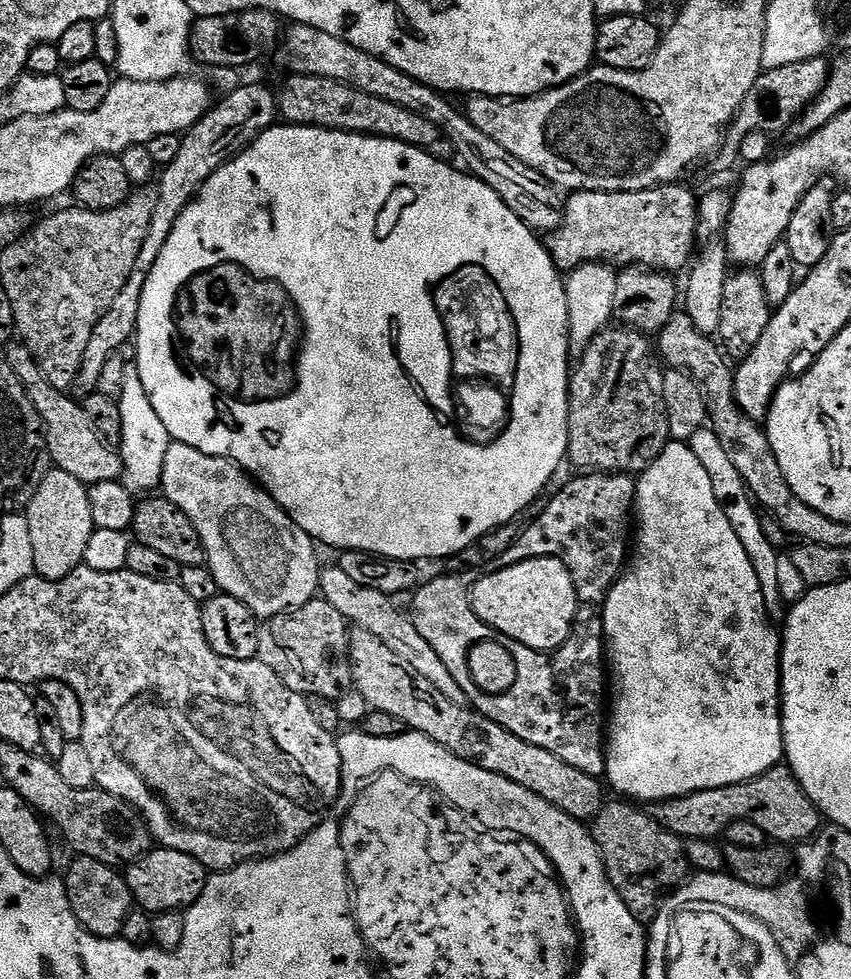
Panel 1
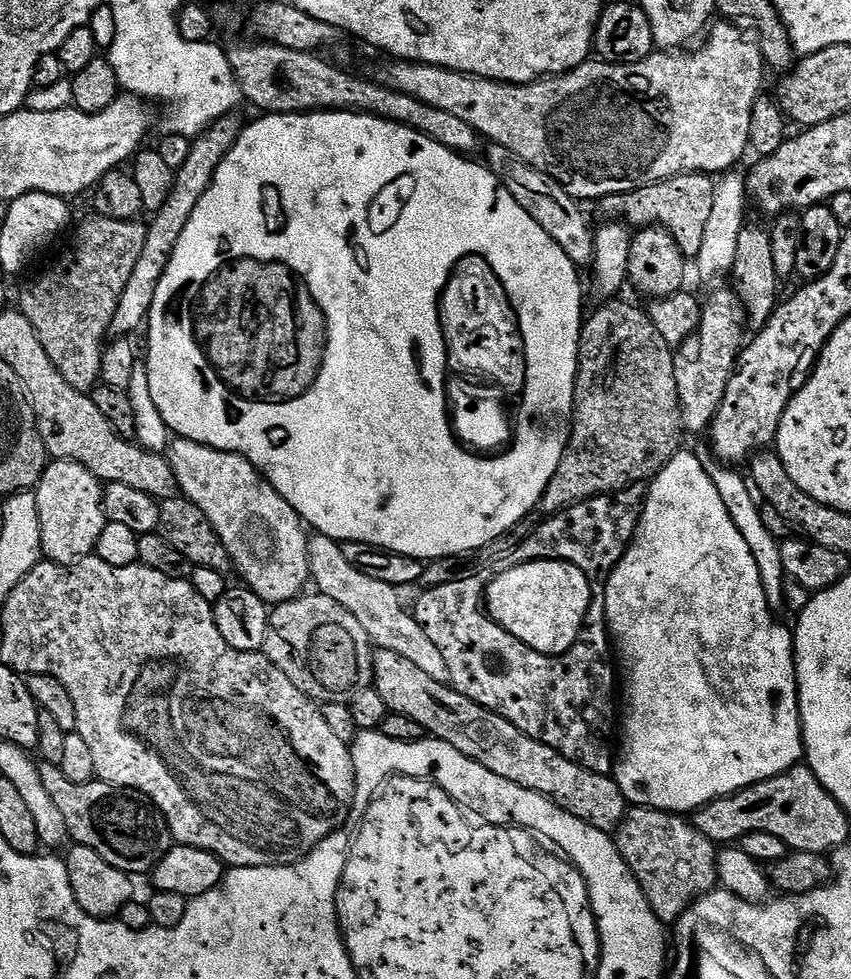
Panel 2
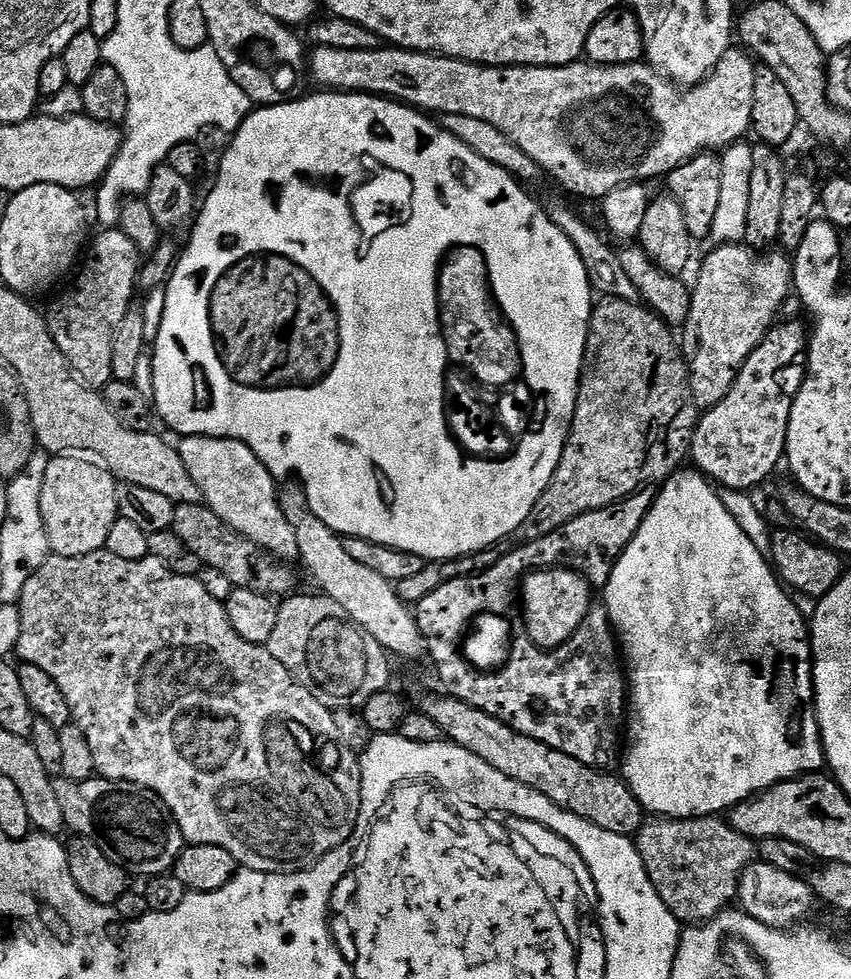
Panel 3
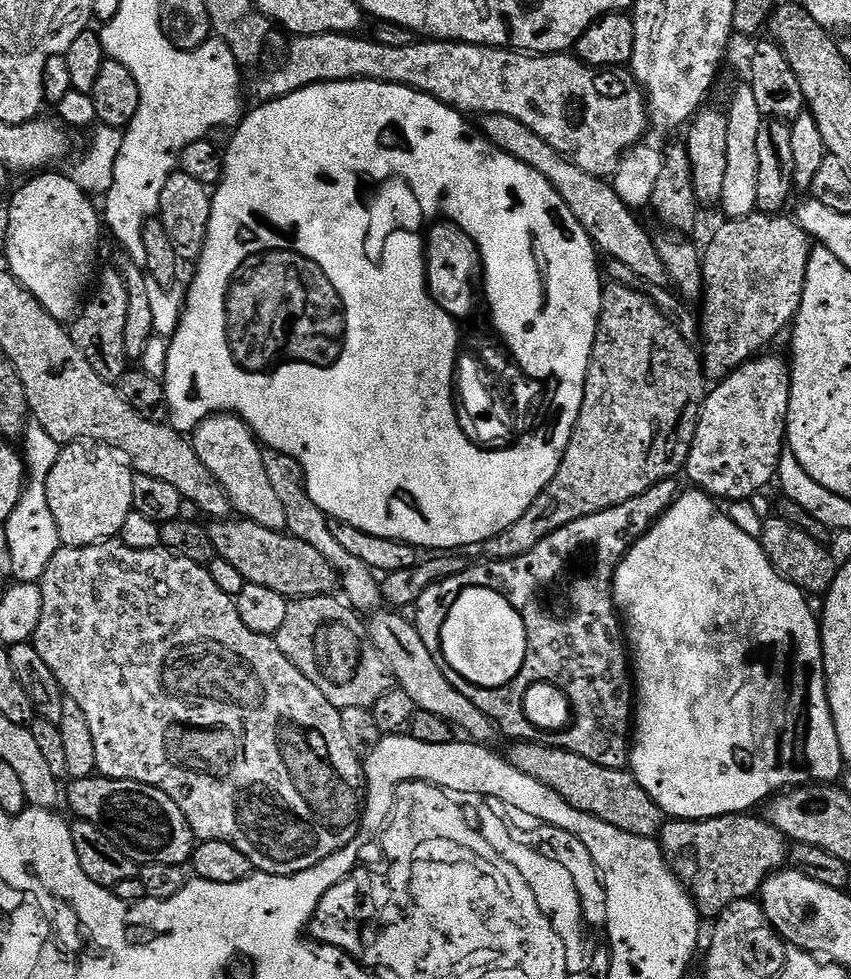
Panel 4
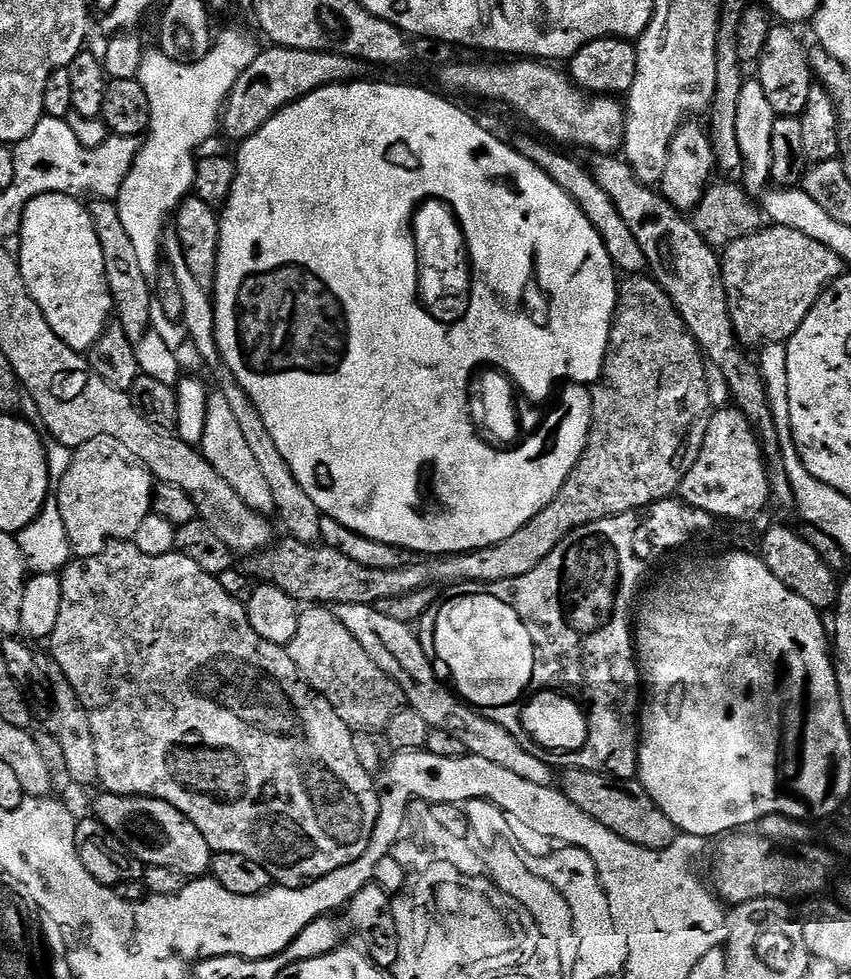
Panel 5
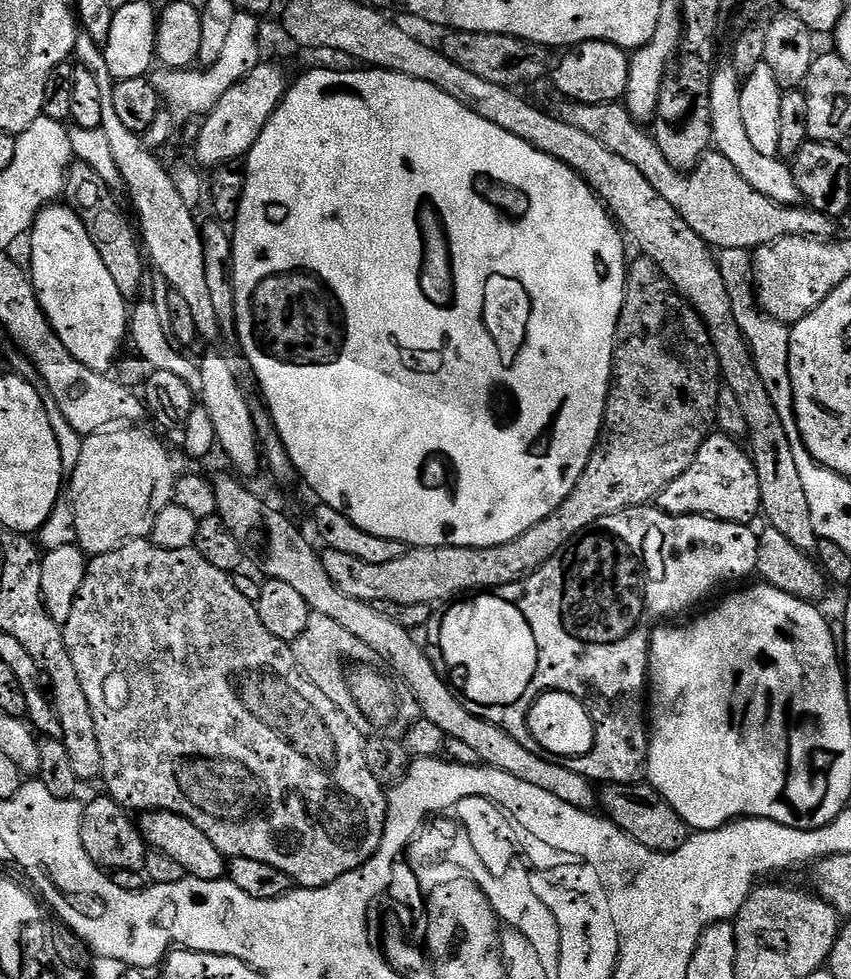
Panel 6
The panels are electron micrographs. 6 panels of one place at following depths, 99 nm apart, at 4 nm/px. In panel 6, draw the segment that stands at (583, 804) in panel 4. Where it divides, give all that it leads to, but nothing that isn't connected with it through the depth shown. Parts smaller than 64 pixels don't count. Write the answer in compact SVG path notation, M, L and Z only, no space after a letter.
M647 782L639 784L606 784L598 796L599 803L604 804L607 819L614 821L630 838L642 842L655 852L673 852L686 843L690 835L688 823L679 816L662 798L656 793L655 788Z

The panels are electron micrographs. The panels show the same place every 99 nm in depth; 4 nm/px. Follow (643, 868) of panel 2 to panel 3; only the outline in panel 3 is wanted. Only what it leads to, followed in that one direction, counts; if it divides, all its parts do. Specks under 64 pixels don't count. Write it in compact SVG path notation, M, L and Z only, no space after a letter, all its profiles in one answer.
M652 818L634 839L638 854L642 854L646 874L650 874L650 882L654 882L654 890L658 890L662 902L666 902L669 910L688 926L700 926L703 920L715 921L716 916L737 899L744 869L758 856L753 840L738 834L724 818Z

